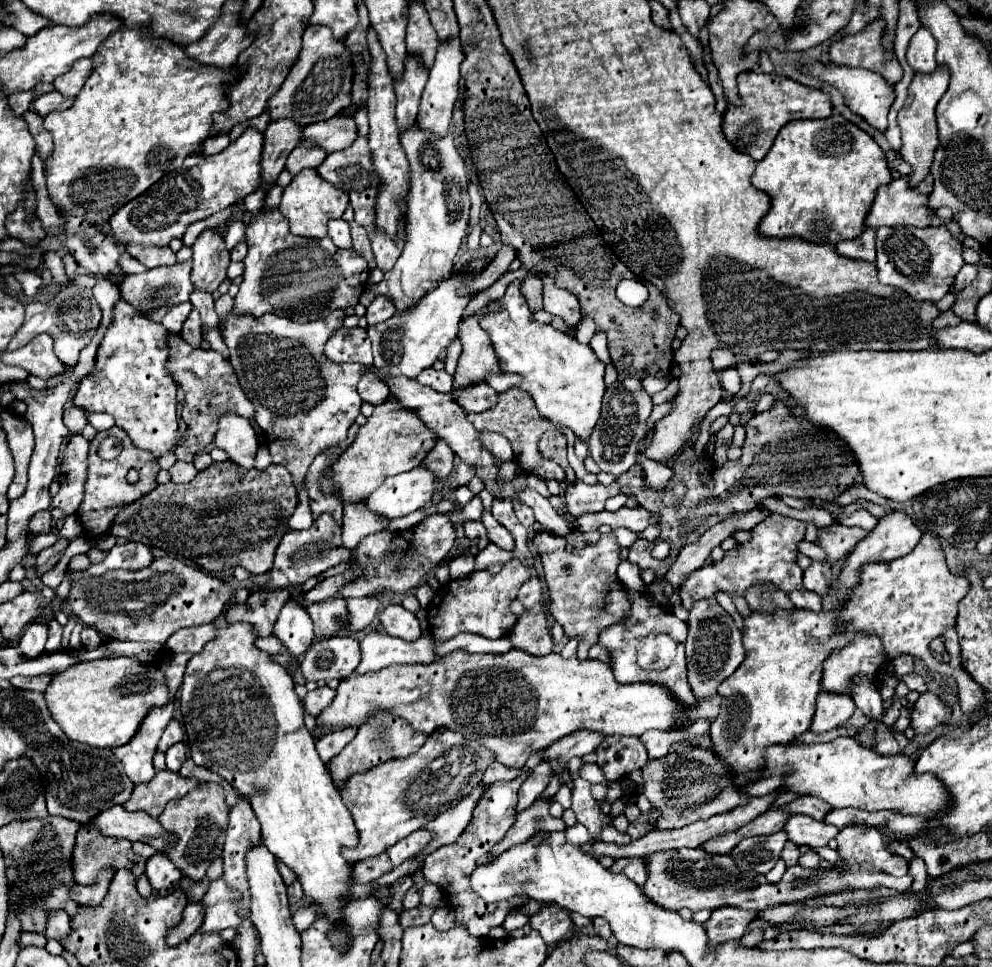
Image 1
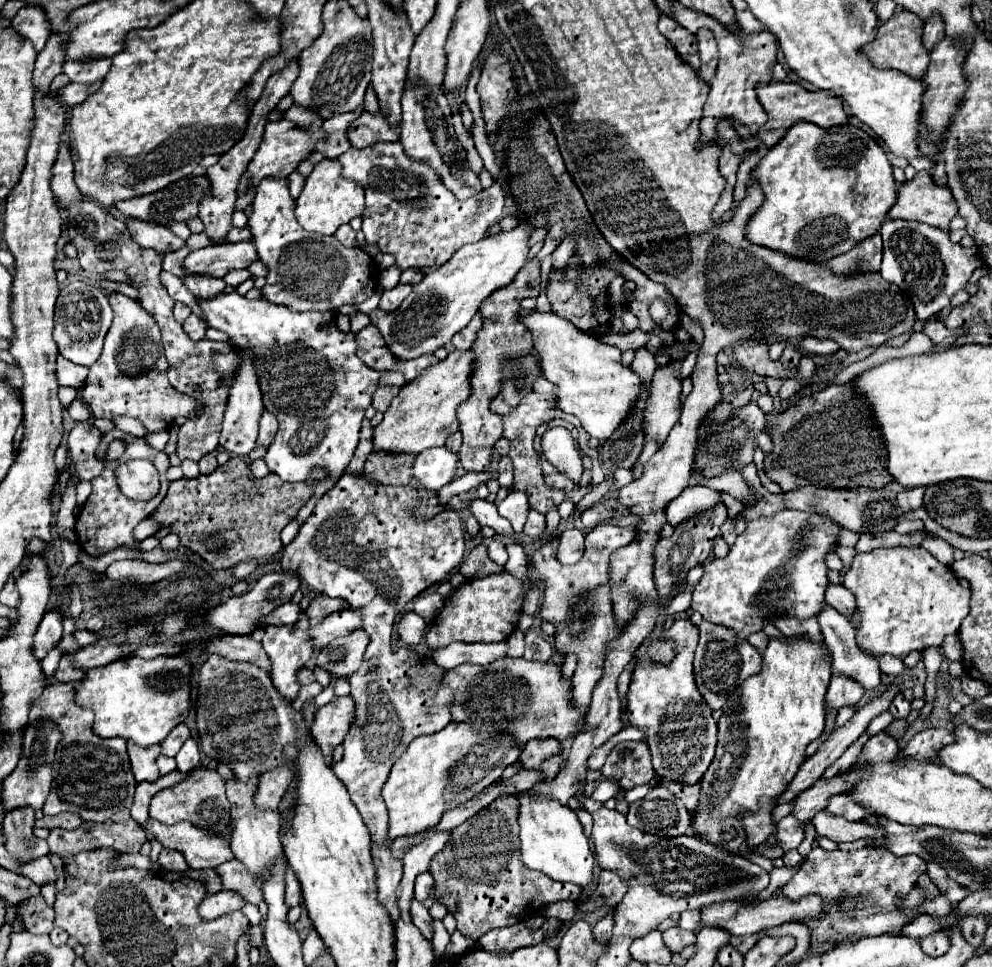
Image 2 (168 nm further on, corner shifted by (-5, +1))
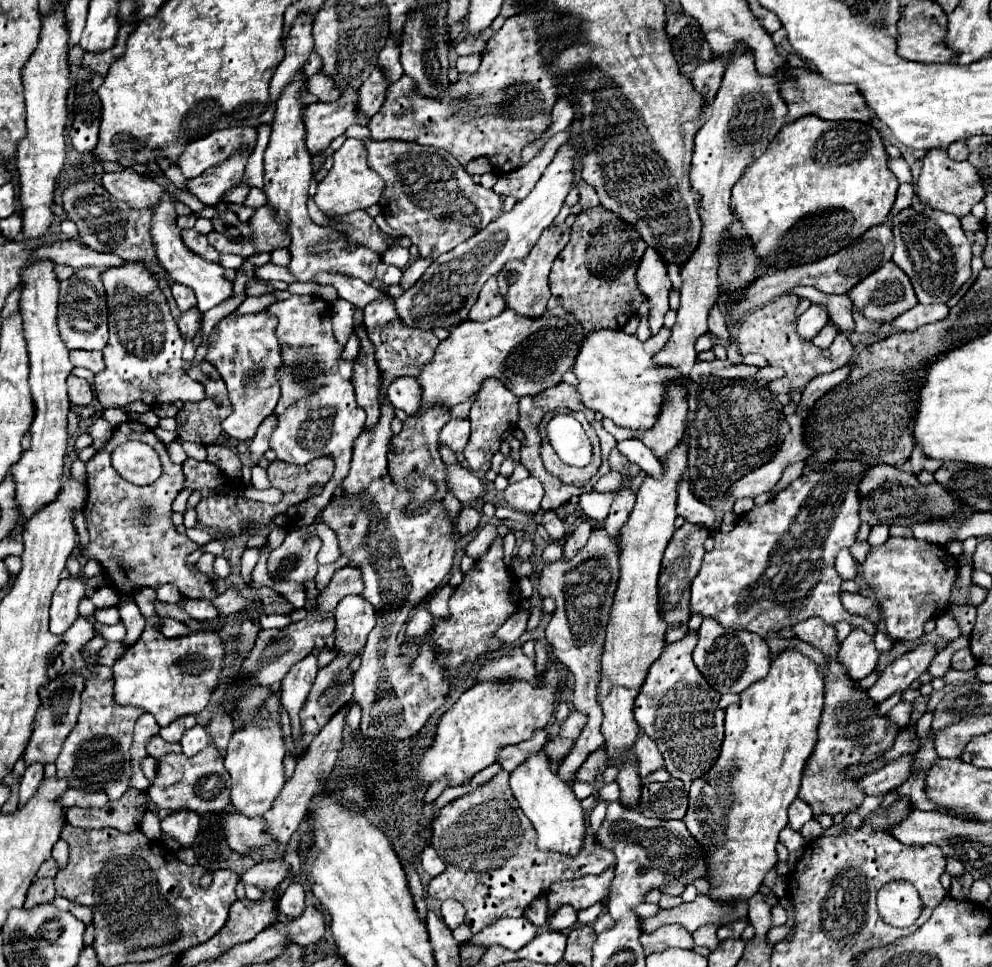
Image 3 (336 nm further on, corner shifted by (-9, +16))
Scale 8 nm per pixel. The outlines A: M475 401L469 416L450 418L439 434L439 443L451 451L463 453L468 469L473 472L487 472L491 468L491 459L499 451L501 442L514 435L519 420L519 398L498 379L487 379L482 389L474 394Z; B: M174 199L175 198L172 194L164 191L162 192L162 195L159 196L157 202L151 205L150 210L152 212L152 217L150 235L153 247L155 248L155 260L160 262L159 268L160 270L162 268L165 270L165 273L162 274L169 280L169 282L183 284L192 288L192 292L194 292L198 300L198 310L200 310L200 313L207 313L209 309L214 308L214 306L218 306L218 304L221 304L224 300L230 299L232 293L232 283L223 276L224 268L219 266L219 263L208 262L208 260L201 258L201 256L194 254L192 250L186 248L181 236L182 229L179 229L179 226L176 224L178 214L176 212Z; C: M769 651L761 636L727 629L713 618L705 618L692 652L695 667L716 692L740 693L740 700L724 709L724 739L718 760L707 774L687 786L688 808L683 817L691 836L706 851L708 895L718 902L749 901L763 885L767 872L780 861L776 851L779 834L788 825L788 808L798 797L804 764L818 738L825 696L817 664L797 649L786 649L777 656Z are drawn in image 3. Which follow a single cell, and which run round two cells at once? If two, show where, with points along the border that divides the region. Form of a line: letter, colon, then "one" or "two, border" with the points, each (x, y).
A: two, border (468, 416), (470, 433), (462, 451)
B: one
C: two, border (773, 656), (767, 673), (761, 679), (756, 680), (739, 692)

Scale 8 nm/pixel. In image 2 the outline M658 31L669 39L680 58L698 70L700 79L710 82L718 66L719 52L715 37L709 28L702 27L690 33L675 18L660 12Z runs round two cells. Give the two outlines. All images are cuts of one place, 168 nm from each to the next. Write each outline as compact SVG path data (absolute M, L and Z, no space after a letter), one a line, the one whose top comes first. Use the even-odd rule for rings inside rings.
M660 12L658 31L669 39L680 58L686 60L694 69L700 69L701 61L694 33L687 31L675 18L671 18L663 12Z
M702 27L694 34L701 61L700 69L698 69L699 77L706 82L710 82L716 75L718 66L719 52L717 42L709 28Z

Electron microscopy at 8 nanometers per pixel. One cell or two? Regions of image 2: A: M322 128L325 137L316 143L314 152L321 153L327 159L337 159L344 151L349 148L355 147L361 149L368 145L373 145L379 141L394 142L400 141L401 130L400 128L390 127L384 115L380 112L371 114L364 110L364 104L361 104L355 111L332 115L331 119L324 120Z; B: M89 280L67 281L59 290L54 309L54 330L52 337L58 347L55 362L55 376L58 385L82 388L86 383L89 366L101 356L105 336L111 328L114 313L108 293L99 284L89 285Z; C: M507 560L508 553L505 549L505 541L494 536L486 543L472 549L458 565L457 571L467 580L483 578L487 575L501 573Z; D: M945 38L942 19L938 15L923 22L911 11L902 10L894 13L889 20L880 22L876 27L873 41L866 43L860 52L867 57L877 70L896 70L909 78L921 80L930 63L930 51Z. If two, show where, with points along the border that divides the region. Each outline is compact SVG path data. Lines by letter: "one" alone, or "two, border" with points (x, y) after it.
A: two, border (363, 109), (346, 129), (346, 137), (351, 146)
B: two, border (58, 354), (73, 362), (87, 367)
C: two, border (486, 543), (487, 554), (503, 566)
D: two, border (925, 22), (922, 29), (921, 42), (929, 52)

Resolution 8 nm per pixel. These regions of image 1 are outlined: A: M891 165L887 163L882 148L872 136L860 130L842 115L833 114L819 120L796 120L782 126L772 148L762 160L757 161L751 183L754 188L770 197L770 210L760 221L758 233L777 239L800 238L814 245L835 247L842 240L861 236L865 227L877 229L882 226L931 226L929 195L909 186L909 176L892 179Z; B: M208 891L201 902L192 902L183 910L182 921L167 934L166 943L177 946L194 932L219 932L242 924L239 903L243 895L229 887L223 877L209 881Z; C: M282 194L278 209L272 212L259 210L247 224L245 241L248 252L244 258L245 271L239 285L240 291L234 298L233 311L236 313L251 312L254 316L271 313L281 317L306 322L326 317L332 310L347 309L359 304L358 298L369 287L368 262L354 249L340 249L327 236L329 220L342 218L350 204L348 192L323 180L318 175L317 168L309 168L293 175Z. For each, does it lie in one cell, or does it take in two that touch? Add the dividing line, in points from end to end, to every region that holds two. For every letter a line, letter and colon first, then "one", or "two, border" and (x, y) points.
A: two, border (893, 180), (890, 183), (884, 184), (875, 193), (873, 202), (864, 220), (865, 226)
B: two, border (201, 902), (204, 909), (199, 930)
C: two, border (278, 208), (287, 220), (289, 229), (296, 235), (317, 238), (326, 236)

